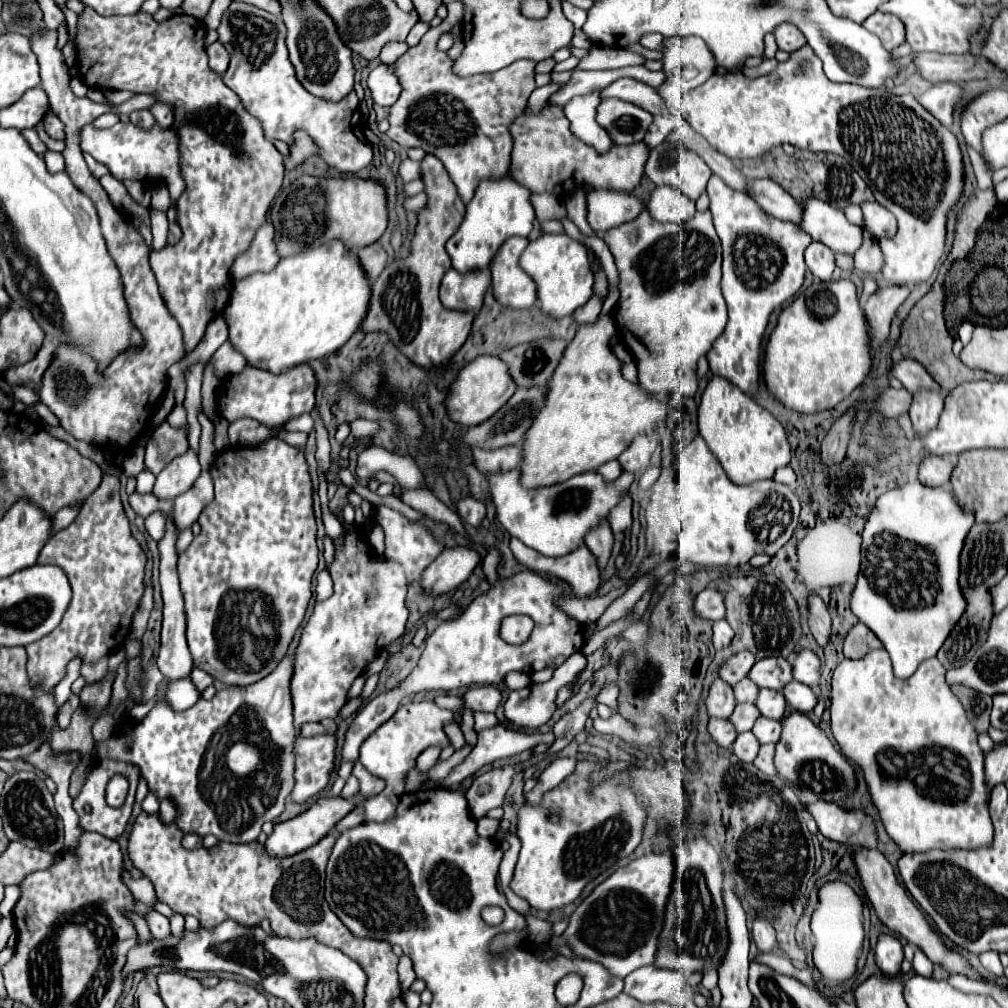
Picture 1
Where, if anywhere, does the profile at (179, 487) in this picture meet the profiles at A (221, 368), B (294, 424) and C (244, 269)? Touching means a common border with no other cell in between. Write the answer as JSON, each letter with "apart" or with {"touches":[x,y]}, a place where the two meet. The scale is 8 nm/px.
{"A":"apart","B":"apart","C":"apart"}

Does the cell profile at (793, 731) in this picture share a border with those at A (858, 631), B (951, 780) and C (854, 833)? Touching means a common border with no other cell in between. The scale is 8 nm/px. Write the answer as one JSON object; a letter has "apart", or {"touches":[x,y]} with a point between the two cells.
{"A":"apart","B":{"touches":[845,756]},"C":{"touches":[827,801]}}

